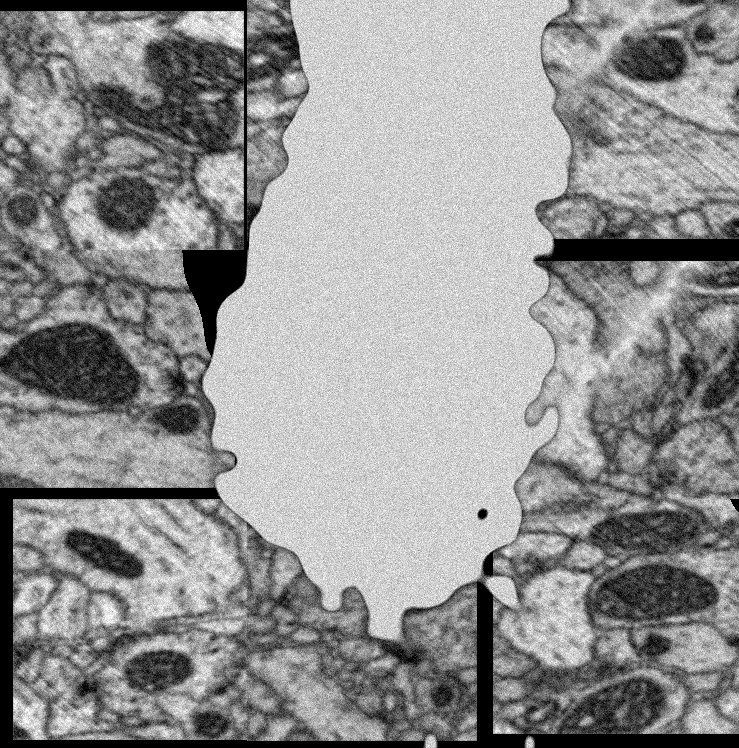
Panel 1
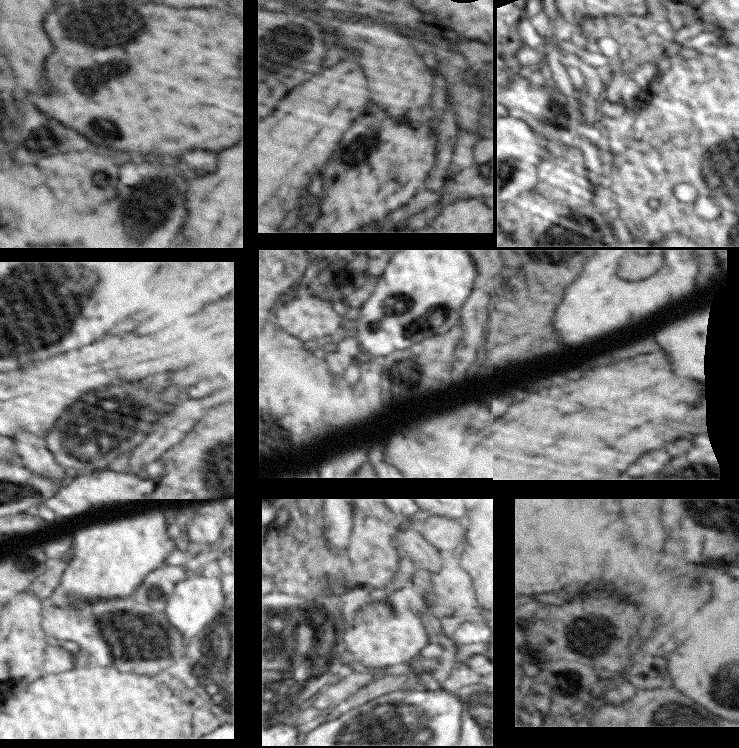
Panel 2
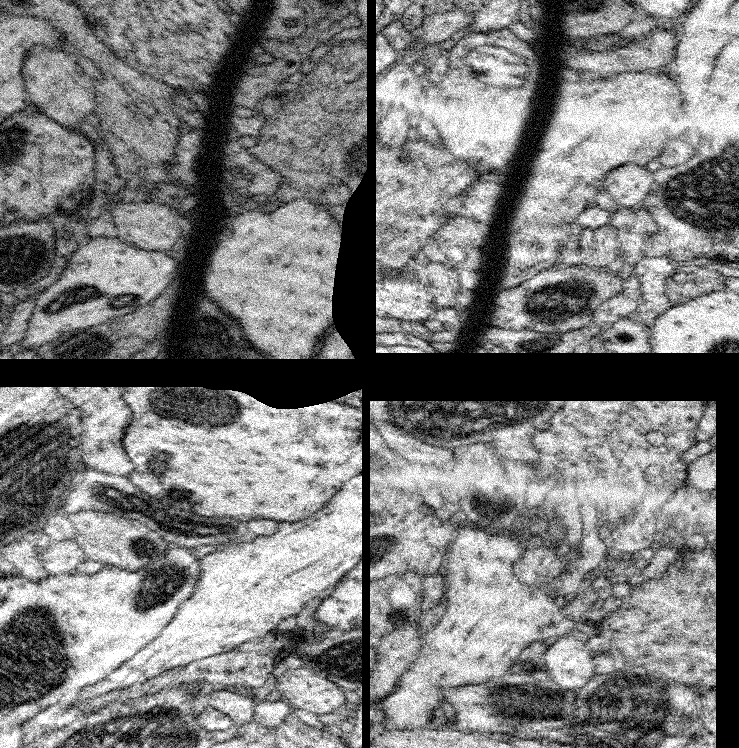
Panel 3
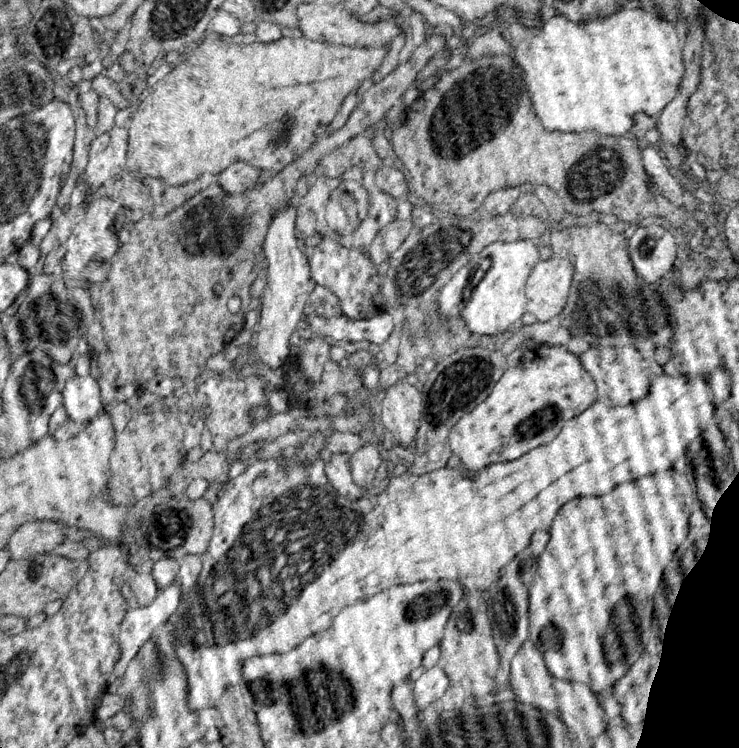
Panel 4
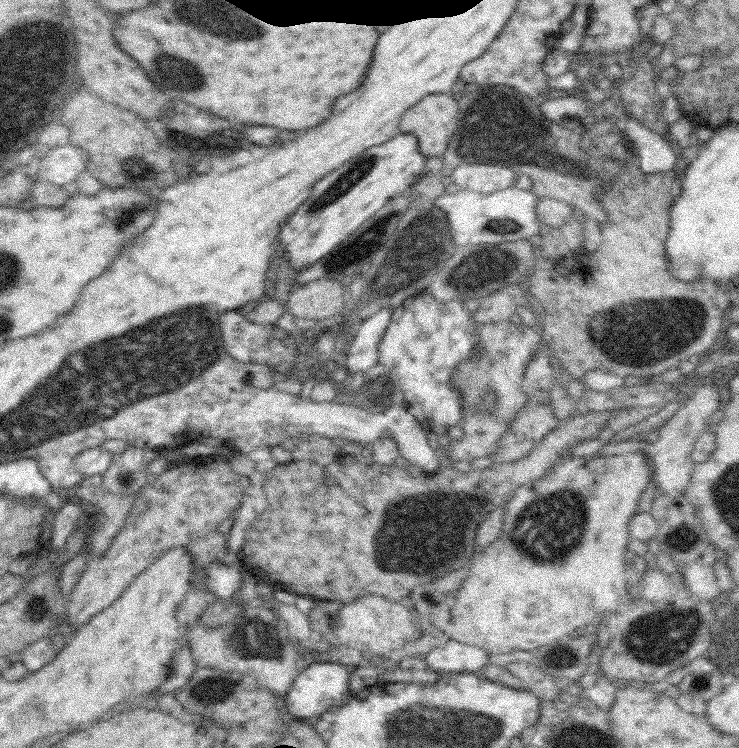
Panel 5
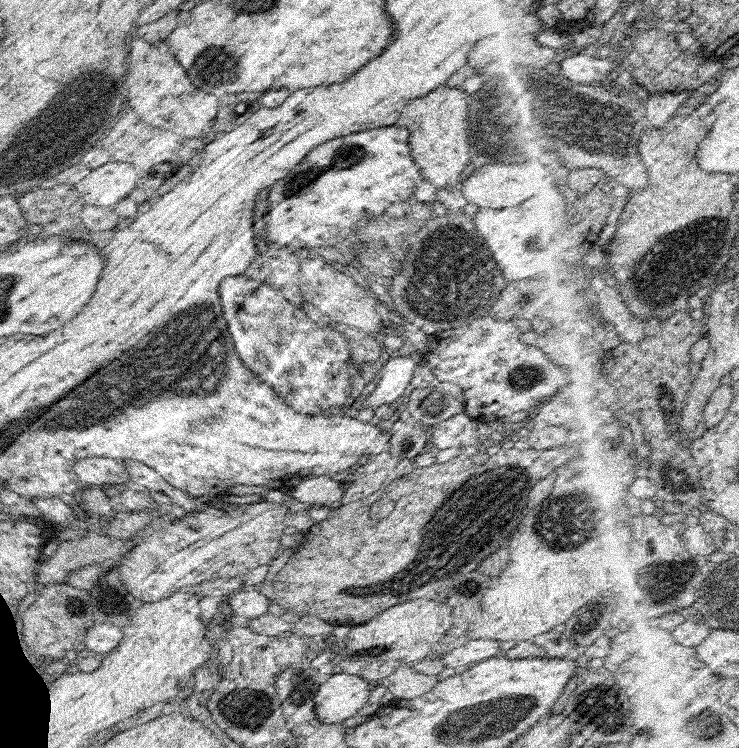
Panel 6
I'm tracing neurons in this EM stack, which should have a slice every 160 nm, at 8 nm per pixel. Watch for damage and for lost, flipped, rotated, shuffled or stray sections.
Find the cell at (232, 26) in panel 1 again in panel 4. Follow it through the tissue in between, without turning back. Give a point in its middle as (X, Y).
(81, 400)

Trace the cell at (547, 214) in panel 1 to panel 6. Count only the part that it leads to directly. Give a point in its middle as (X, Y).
(335, 295)

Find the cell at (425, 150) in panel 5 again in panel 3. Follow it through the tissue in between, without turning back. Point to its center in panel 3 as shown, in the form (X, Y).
(59, 88)

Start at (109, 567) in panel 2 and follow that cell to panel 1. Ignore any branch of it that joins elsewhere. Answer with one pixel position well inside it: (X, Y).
(549, 623)

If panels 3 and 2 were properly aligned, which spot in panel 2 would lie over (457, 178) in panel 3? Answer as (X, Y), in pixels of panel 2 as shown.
(415, 505)

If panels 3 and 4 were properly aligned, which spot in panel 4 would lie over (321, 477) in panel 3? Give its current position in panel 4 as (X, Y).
(602, 520)

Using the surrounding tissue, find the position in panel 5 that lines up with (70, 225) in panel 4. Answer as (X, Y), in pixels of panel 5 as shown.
(389, 656)

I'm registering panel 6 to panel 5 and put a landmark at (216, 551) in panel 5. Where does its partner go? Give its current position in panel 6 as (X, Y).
(249, 589)

